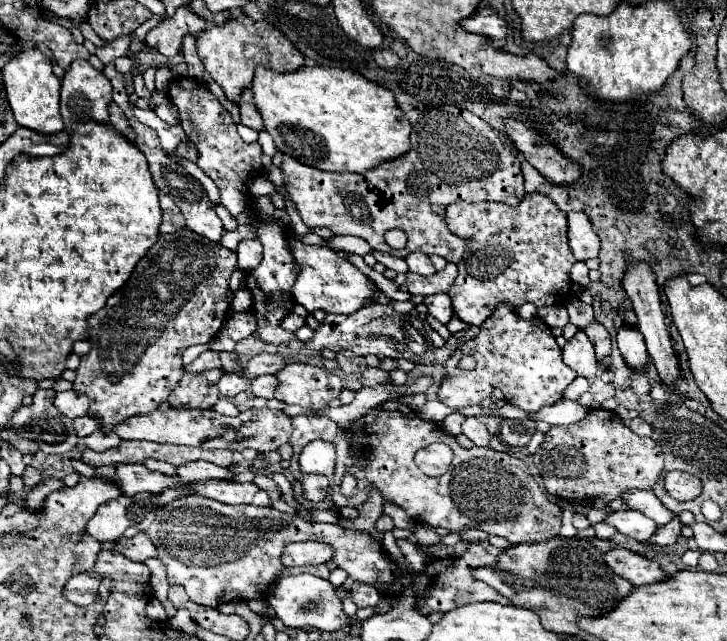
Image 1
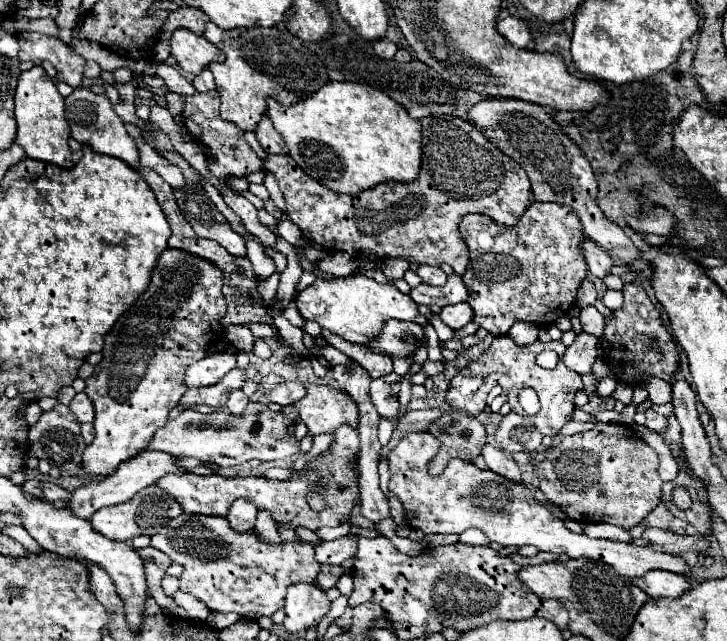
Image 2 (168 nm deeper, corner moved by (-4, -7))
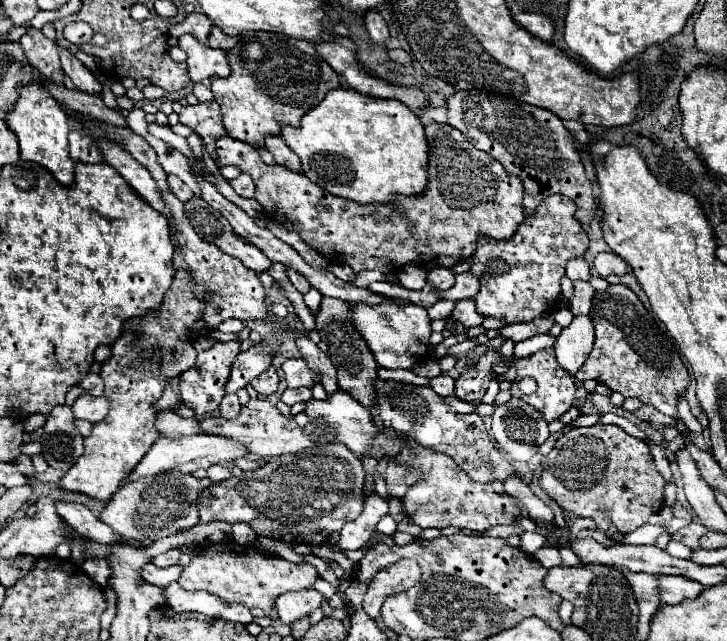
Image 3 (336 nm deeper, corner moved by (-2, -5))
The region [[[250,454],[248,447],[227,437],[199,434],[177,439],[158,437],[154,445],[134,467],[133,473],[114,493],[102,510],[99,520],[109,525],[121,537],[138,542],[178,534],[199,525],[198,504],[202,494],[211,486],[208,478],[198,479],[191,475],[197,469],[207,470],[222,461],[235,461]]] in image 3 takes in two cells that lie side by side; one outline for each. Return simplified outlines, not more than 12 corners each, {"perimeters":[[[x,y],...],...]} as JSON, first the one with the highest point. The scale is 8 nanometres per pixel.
{"perimeters":[[[161,436],[125,482],[174,468],[191,474],[250,454],[240,441]],[[175,468],[125,482],[99,520],[154,542],[199,525],[210,479]]]}

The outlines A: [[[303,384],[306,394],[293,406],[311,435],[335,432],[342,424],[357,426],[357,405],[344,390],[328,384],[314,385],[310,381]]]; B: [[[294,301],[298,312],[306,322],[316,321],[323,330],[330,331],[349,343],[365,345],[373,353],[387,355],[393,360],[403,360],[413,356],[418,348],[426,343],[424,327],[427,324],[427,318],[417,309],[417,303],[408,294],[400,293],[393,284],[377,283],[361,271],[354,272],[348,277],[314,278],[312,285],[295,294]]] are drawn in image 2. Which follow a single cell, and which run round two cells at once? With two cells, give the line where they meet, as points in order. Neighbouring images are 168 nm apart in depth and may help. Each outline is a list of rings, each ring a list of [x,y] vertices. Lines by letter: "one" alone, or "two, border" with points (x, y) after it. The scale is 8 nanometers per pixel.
A: one
B: two, border (423, 328), (412, 320), (390, 318), (364, 344)

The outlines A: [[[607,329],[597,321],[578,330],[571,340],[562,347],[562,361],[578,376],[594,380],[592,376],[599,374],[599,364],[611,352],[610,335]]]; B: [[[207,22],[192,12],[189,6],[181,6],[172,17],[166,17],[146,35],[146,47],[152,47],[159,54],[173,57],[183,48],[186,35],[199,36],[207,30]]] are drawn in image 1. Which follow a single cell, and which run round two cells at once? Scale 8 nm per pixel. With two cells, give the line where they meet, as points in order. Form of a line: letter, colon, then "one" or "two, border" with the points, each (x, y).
A: two, border (583, 330), (594, 348), (595, 357), (599, 361)
B: one

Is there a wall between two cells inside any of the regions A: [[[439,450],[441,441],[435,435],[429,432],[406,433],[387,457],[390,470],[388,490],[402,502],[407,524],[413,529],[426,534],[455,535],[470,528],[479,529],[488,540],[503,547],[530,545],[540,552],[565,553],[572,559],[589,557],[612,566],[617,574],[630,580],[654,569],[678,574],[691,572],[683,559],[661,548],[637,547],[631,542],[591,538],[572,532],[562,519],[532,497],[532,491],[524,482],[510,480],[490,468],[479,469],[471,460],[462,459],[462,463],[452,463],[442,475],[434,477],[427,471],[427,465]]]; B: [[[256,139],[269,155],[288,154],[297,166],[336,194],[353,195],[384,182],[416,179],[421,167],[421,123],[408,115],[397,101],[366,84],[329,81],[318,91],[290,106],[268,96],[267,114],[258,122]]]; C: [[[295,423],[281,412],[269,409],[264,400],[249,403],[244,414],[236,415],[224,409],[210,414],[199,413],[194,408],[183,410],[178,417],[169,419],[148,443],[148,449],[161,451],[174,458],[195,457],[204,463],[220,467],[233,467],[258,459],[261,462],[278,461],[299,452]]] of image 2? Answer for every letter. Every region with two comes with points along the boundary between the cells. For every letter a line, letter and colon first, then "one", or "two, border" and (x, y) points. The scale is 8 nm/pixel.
A: one
B: two, border (268, 113), (272, 126), (283, 140), (288, 153)
C: one

